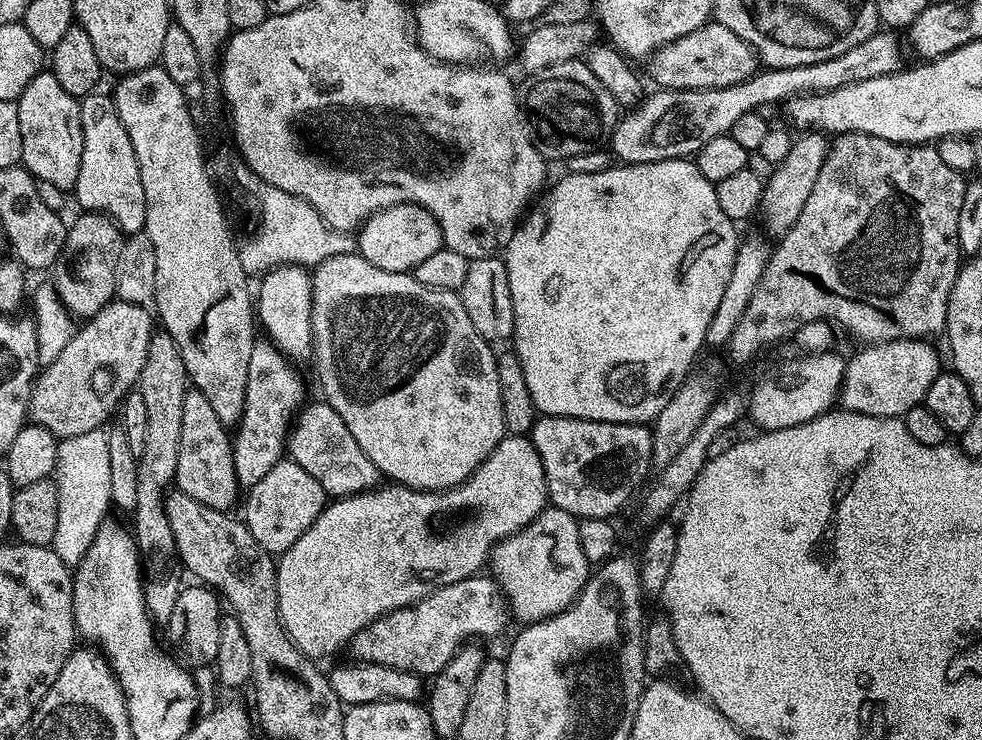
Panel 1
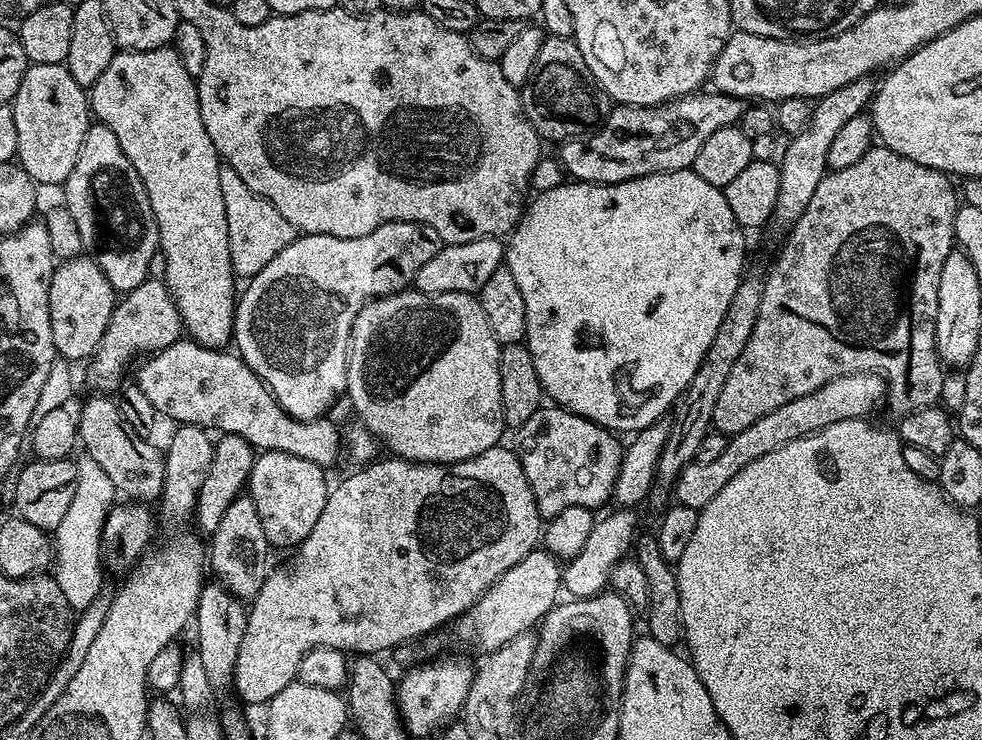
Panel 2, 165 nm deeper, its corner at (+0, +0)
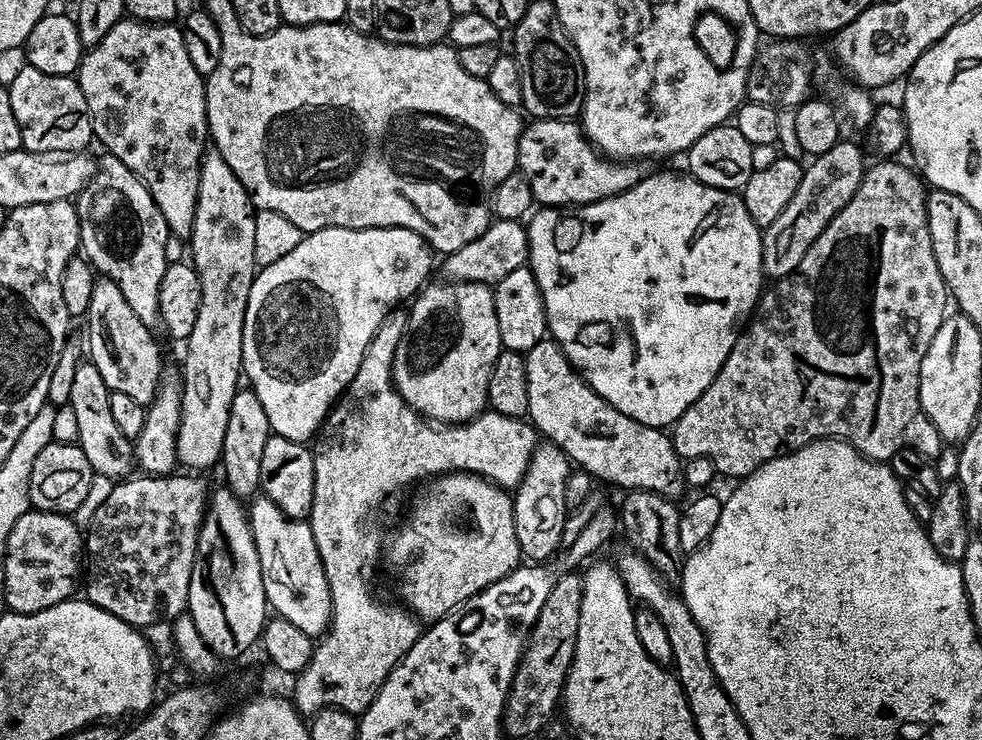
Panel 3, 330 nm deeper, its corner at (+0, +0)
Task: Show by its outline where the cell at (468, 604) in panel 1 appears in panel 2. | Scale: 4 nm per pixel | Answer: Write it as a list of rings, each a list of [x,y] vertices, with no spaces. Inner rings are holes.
[[[537,548],[488,588],[480,600],[457,619],[454,629],[462,641],[481,646],[485,653],[492,652],[511,638],[531,631],[544,619],[559,599],[562,579],[559,559],[547,549]]]

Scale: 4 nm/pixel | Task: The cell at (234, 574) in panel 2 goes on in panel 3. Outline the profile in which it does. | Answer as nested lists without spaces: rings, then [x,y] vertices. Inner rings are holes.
[[[241,387],[234,394],[234,402],[230,402],[230,418],[226,421],[226,438],[222,438],[219,462],[219,467],[224,468],[223,483],[236,496],[251,498],[260,492],[262,453],[271,435],[270,418],[266,418],[266,410],[262,402],[258,402],[258,394],[251,387]]]

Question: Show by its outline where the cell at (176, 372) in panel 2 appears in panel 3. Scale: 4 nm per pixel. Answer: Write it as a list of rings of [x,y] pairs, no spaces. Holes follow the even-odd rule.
[[[103,278],[97,279],[94,290],[90,294],[90,306],[86,313],[86,321],[88,320],[88,348],[86,344],[86,352],[90,355],[90,362],[94,366],[98,366],[98,374],[102,374],[102,382],[106,382],[109,392],[117,392],[118,394],[127,394],[128,397],[134,398],[134,402],[143,404],[145,406],[151,404],[152,399],[160,390],[162,383],[162,371],[160,372],[160,344],[155,340],[153,329],[142,326],[142,321],[139,320],[138,314],[134,314],[134,310],[130,310],[130,306],[126,302],[126,298],[122,298],[122,290],[118,290],[118,286],[112,280],[105,280]]]

